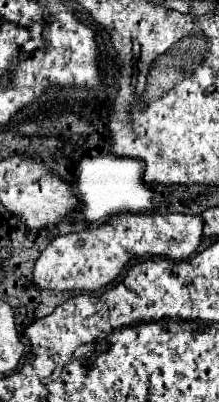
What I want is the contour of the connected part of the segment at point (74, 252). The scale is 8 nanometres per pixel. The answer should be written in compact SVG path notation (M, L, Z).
M119 213L111 217L97 229L85 229L81 233L67 233L55 237L45 251L39 255L35 263L35 281L41 289L49 291L97 291L111 283L119 271L131 261L139 257L167 257L167 259L187 259L201 243L201 229L203 221L195 215L171 213L171 215L143 215L143 213Z

